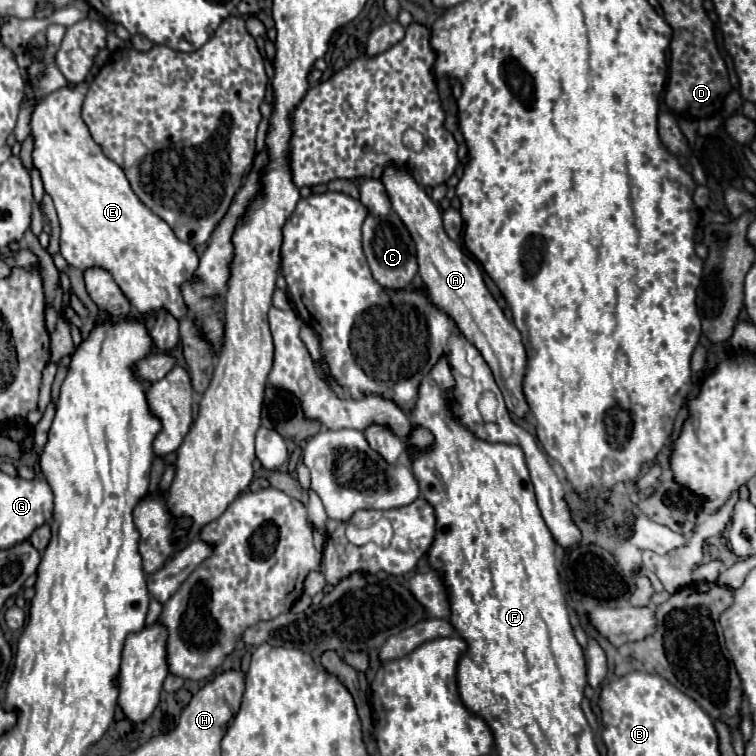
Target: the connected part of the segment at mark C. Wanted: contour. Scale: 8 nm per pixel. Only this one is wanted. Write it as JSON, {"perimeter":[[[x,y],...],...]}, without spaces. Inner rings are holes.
{"perimeter":[[[390,212],[388,216],[368,216],[364,220],[362,248],[364,248],[364,256],[368,260],[372,276],[378,284],[382,284],[382,288],[402,290],[412,282],[412,278],[418,272],[416,248],[410,238],[410,232],[406,230],[404,222],[394,212]]]}

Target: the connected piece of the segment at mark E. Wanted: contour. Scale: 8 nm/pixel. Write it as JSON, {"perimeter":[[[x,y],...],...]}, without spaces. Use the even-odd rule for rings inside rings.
{"perimeter":[[[88,82],[76,88],[66,86],[48,94],[40,100],[40,104],[34,106],[30,122],[34,134],[34,166],[40,170],[44,190],[52,196],[60,218],[60,254],[70,266],[78,270],[86,270],[92,266],[106,268],[142,318],[148,318],[150,314],[166,308],[166,312],[180,320],[188,314],[182,296],[182,284],[192,282],[196,278],[194,272],[198,268],[200,256],[192,244],[178,240],[172,228],[160,216],[154,216],[154,212],[150,212],[150,208],[146,208],[146,204],[138,200],[122,168],[114,164],[110,158],[106,158],[100,146],[92,140],[84,120],[80,118],[80,108],[86,90]]]}

